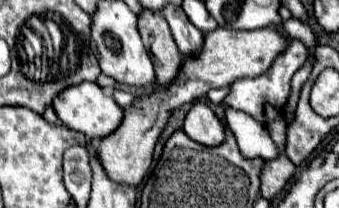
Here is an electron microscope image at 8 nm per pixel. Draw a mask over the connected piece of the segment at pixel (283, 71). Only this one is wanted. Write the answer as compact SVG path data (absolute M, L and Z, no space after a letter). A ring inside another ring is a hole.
M279 25L279 27L275 27L275 29L287 39L287 49L285 49L285 53L281 53L281 57L277 57L277 61L273 61L273 65L269 67L269 71L265 71L263 75L259 75L259 77L255 77L255 79L235 81L235 83L231 85L229 95L227 95L225 101L221 103L221 105L231 105L231 107L235 107L235 109L241 109L241 111L253 115L255 119L259 119L259 121L263 121L263 123L269 123L269 121L281 111L281 107L285 105L285 101L287 101L287 97L289 97L289 89L291 89L289 83L291 83L293 73L295 73L295 71L307 61L307 57L309 57L309 49L307 49L307 45L305 45L303 41L291 37L291 35L285 31L283 25Z

